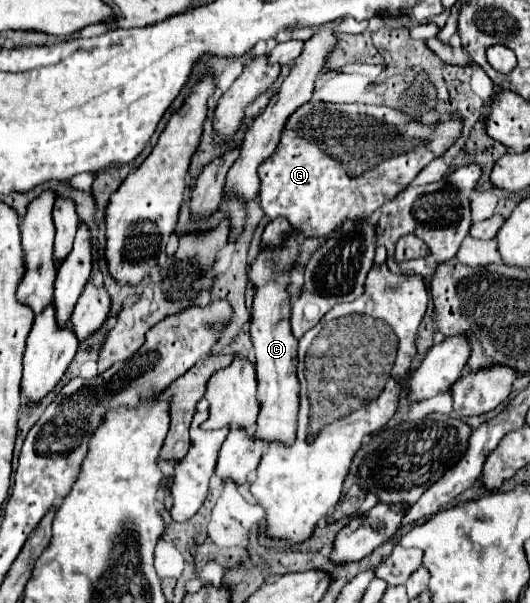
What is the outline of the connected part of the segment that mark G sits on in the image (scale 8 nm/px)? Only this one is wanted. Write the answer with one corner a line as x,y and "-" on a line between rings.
308,101
306,105
298,107
296,113
292,113
292,117
286,121
284,125
284,133
280,137
278,149
272,153
272,157
268,157
260,167
258,167
258,175
260,175
260,207
264,211
264,215
272,221
276,217
284,217
290,221
290,225
302,235
302,237
326,237
330,235
334,229
338,229
338,225
342,225
346,219
364,219
368,215
372,215
376,209
380,209
386,201
394,199
406,185
410,185
410,181
436,157
440,157
446,149
450,149
454,145
454,141
462,135
462,117
460,115
450,115
446,121
438,121
434,125
426,125
422,121
410,119
404,111
400,109
392,109
392,107
378,107
378,105
334,105
334,103
320,103
320,101

